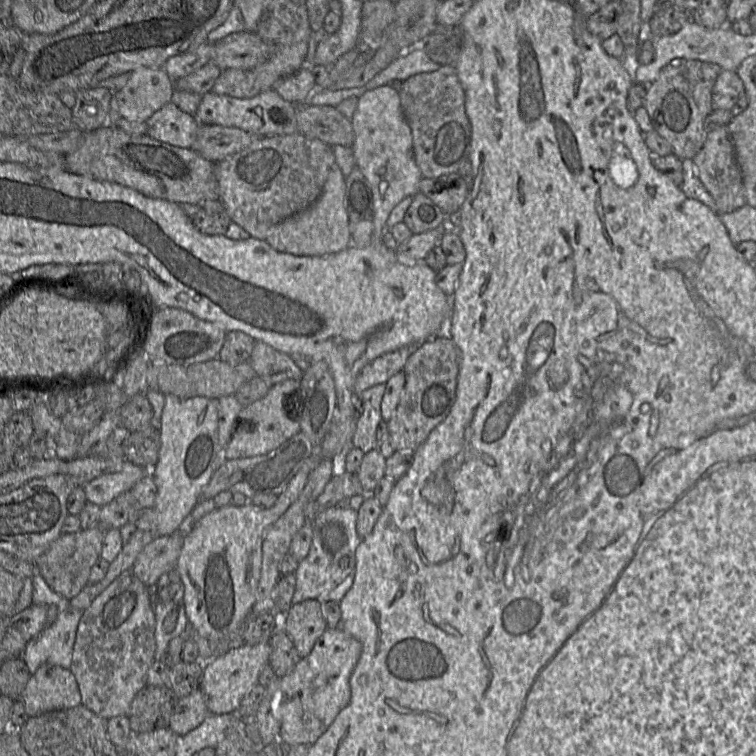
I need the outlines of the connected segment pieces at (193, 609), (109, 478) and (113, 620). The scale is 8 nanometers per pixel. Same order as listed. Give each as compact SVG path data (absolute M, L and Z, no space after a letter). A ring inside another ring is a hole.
M336 406L323 441L320 445L313 445L312 455L278 495L272 507L261 508L250 502L243 506L230 503L215 507L184 535L175 569L184 586L184 604L190 628L196 633L205 638L224 638L240 633L256 600L266 531L296 501L321 459L331 459L343 465L346 454L353 447L356 423L355 416L342 416Z
M127 462L122 471L101 475L81 486L88 502L103 506L122 492L131 490L146 474L143 467Z
M128 569L94 599L79 621L70 670L77 680L82 705L105 719L127 716L135 695L148 685L148 670L155 661L155 628L148 586L134 575L132 569Z

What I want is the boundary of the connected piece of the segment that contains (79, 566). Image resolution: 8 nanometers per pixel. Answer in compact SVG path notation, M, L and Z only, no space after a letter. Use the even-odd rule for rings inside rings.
M99 526L62 533L35 562L37 572L42 575L52 590L70 600L88 584L93 565L101 556L104 530Z

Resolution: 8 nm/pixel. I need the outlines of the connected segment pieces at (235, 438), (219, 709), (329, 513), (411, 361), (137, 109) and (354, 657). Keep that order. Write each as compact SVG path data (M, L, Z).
M296 379L276 383L270 386L265 397L243 407L236 427L233 427L231 439L224 448L227 460L266 454L300 432L300 415L294 415L301 412L300 397L295 395L299 394L300 384L301 381Z
M269 642L252 646L236 646L228 652L204 662L201 690L211 714L236 714L242 699L257 684L264 666L269 663Z
M337 505L317 512L313 520L313 537L308 555L295 570L296 586L292 604L306 599L321 599L341 584L355 570L356 549L362 538L357 533L358 512Z
M437 336L419 345L408 358L403 372L405 386L388 423L392 446L398 452L414 452L450 412L456 399L460 351L449 337Z
M163 69L136 70L127 84L115 93L119 114L129 121L145 122L171 102L174 89L174 81Z
M341 628L327 629L311 653L299 659L290 673L280 679L280 736L286 747L314 744L350 702L350 677L362 652L361 643Z

